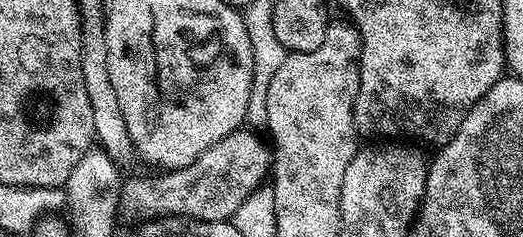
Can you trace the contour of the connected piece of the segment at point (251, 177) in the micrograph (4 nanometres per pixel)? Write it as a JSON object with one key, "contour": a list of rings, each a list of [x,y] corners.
{"contour":[[[247,127],[225,135],[221,143],[213,143],[205,155],[184,169],[160,172],[160,177],[131,177],[121,185],[121,209],[137,219],[179,216],[201,221],[226,221],[234,218],[237,207],[254,189],[268,180],[273,169],[273,153],[263,141]]]}

